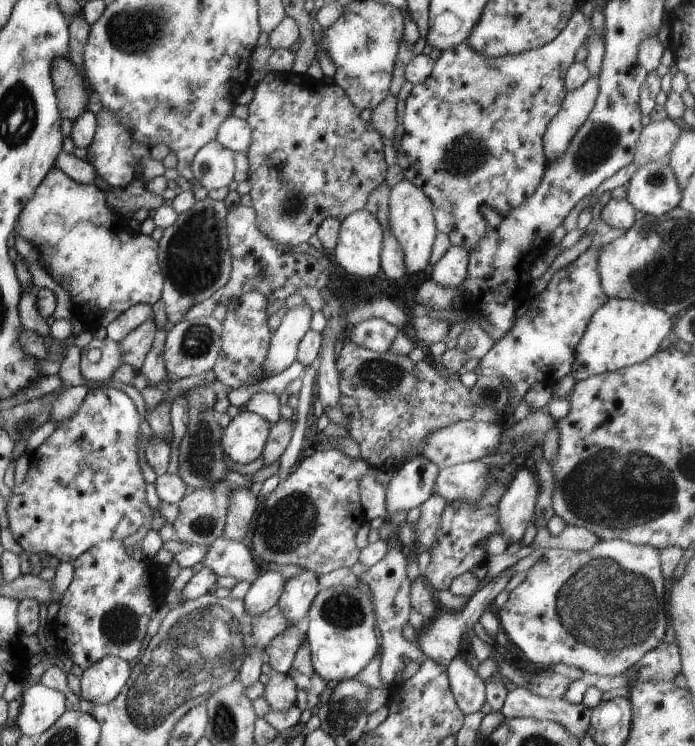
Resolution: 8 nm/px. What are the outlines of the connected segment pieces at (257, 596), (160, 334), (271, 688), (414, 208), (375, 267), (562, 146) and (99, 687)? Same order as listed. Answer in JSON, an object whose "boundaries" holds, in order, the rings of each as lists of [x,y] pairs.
{"boundaries":[[[[267,572],[260,575],[250,585],[243,600],[246,612],[260,616],[266,610],[270,610],[277,604],[285,582],[288,582],[288,578],[280,576],[280,572]]],[[[167,320],[164,328],[158,328],[150,352],[146,355],[146,360],[138,374],[146,376],[148,386],[157,387],[160,382],[166,380],[167,370],[164,364],[164,340],[168,336],[168,331],[175,325],[174,322]]],[[[288,673],[272,674],[262,696],[268,702],[270,710],[287,712],[297,704],[297,686],[294,678]]],[[[402,179],[390,190],[389,225],[404,252],[404,268],[408,275],[422,272],[430,264],[431,250],[438,233],[431,198],[415,184]]],[[[367,209],[355,210],[340,225],[335,248],[337,262],[348,273],[370,278],[380,270],[384,227]]],[[[599,74],[592,75],[580,88],[567,93],[558,114],[548,123],[543,147],[548,163],[564,154],[576,130],[586,122],[599,93]]],[[[105,656],[84,670],[76,682],[77,694],[93,704],[108,704],[120,694],[130,674],[132,671],[126,660]]]]}

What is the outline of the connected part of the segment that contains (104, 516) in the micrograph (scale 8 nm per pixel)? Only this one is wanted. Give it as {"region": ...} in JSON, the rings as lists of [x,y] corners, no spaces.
{"region":[[[114,387],[108,388],[94,388],[94,390],[89,390],[82,406],[70,416],[66,418],[64,422],[56,422],[55,430],[33,453],[29,456],[29,468],[24,478],[23,483],[20,482],[18,486],[13,486],[11,488],[12,496],[8,500],[7,508],[7,518],[9,522],[10,532],[14,540],[20,544],[22,550],[28,555],[39,554],[42,557],[55,557],[61,562],[70,562],[78,558],[82,552],[88,550],[90,546],[102,542],[104,540],[124,540],[126,536],[134,534],[140,526],[144,524],[150,524],[154,516],[157,516],[157,512],[154,512],[150,508],[150,504],[146,502],[146,482],[144,481],[144,475],[142,474],[142,469],[138,458],[138,442],[141,440],[142,432],[140,430],[140,418],[138,416],[138,411],[136,406],[132,401],[132,398],[119,389]]]}

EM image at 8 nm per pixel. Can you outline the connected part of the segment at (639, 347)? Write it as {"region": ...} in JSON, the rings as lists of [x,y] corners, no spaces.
{"region":[[[608,299],[600,306],[584,332],[584,336],[575,348],[571,375],[576,381],[602,373],[611,373],[636,363],[644,362],[656,351],[660,351],[660,342],[672,332],[675,318],[650,304],[632,299]]]}

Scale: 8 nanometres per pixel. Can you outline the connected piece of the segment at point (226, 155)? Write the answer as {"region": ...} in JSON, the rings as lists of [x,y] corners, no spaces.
{"region":[[[217,139],[205,144],[192,161],[192,172],[207,191],[228,186],[235,171],[234,153]]]}

